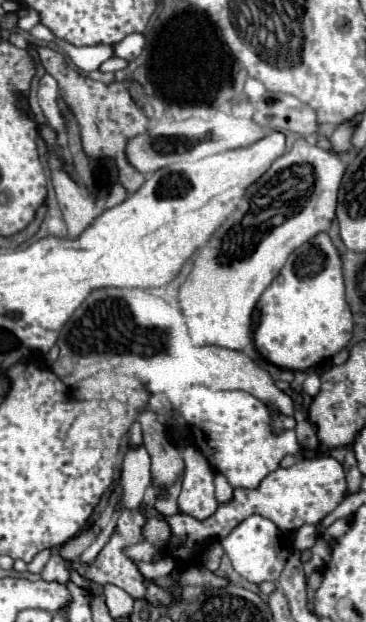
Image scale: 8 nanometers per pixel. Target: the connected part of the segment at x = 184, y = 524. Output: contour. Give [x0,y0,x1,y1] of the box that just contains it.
[168,457,346,563]

